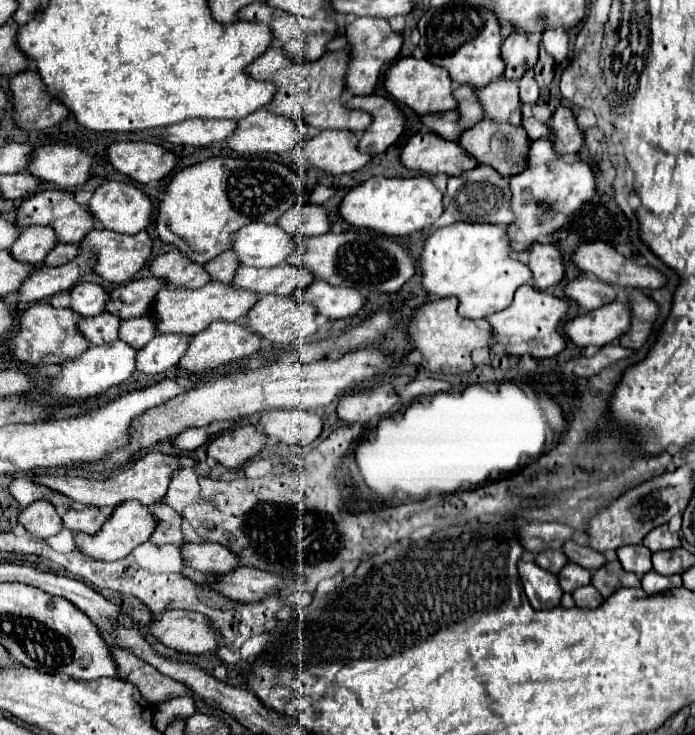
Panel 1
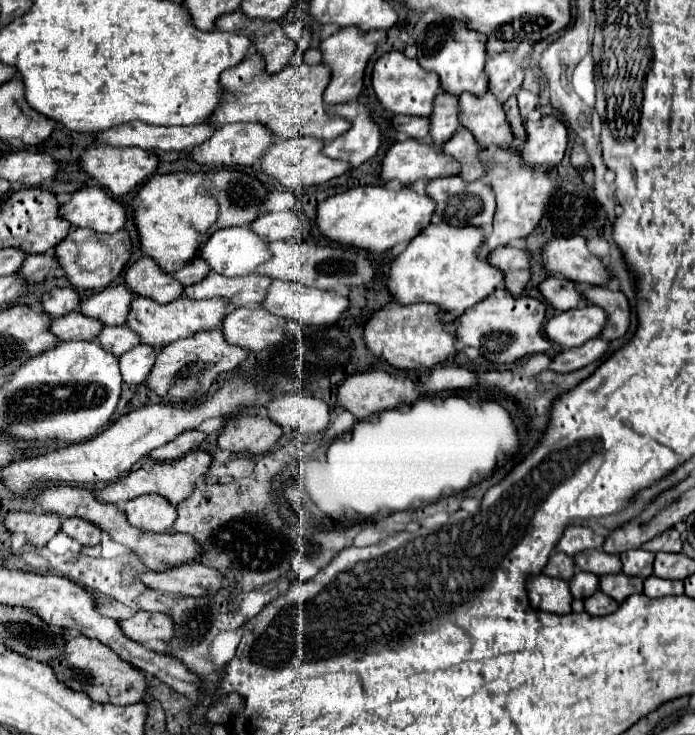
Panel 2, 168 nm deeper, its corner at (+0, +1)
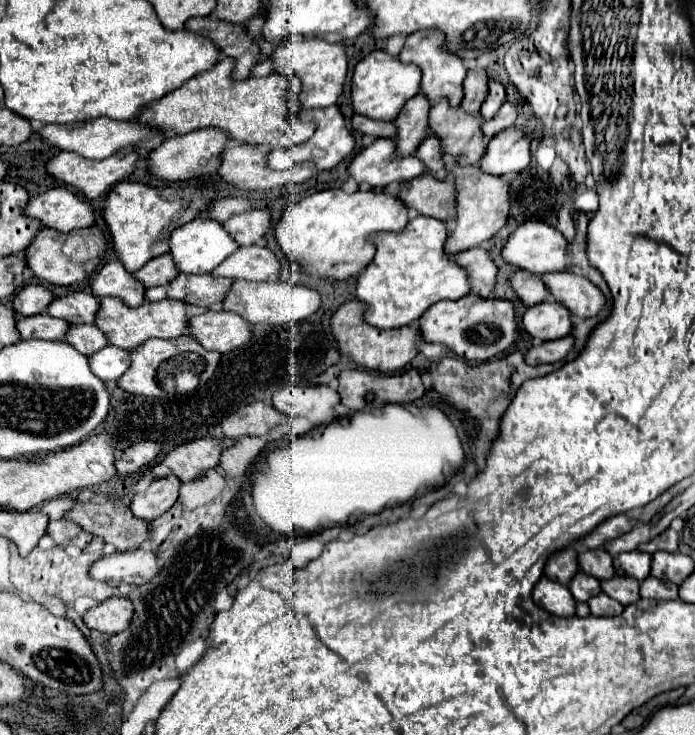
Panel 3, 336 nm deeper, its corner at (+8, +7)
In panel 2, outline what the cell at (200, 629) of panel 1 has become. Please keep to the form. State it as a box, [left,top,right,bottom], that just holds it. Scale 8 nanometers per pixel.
[118,612,172,642]

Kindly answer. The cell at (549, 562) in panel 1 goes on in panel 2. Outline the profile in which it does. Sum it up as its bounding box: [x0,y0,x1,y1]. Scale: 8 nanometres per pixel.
[544,552,576,580]

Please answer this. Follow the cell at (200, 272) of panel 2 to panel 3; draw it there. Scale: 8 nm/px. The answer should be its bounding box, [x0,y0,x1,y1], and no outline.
[134,254,180,288]

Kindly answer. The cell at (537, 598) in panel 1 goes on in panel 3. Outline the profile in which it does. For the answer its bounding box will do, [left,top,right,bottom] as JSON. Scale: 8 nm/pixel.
[532,576,576,616]

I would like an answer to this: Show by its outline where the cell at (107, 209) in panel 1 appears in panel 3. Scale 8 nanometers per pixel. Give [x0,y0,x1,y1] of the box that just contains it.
[26,186,96,232]

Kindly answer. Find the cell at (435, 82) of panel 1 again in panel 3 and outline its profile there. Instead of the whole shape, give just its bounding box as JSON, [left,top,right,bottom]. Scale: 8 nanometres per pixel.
[352,50,420,120]

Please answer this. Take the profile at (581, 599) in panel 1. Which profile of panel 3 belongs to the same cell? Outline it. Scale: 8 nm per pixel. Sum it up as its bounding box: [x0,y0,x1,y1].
[588,592,624,616]

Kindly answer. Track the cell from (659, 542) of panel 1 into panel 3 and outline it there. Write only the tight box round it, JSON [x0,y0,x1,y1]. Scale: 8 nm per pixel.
[640,528,678,554]

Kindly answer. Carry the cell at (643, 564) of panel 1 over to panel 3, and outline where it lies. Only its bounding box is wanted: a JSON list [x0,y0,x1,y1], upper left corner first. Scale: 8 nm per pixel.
[614,550,652,580]

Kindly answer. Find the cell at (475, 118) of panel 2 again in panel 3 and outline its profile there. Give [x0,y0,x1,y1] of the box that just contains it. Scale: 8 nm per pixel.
[430,100,488,166]

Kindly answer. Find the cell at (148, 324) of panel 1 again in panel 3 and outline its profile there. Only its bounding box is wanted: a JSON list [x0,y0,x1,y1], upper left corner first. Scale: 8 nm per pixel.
[64,324,108,356]

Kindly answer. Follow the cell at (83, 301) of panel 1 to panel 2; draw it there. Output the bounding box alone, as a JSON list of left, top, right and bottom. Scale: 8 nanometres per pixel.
[42,286,80,318]

